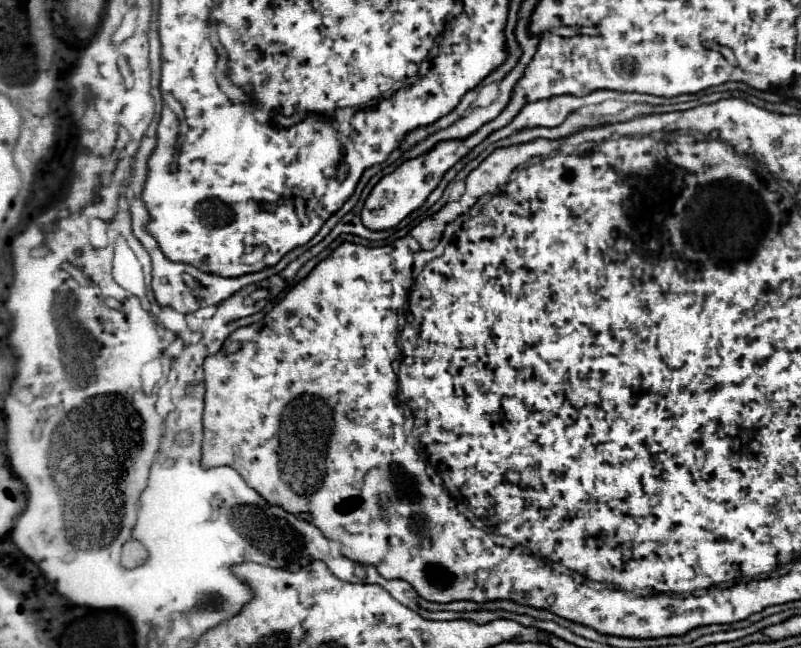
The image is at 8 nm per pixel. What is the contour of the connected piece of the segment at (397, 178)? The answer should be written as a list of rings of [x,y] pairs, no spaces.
[[[442,141],[438,143],[430,153],[410,159],[402,163],[394,173],[382,177],[378,185],[368,195],[364,209],[362,209],[362,223],[372,231],[386,231],[396,227],[404,217],[408,217],[412,211],[422,207],[422,203],[428,199],[428,195],[438,187],[444,173],[458,163],[458,141]]]

